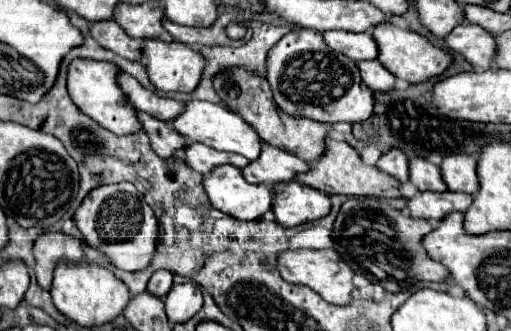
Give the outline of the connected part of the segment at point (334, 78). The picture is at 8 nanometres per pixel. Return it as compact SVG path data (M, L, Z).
M294 29L284 35L268 53L266 79L276 105L292 117L308 117L322 123L366 121L374 109L374 91L360 79L356 61L328 49L322 33Z

